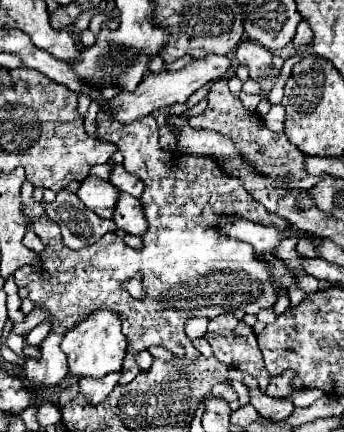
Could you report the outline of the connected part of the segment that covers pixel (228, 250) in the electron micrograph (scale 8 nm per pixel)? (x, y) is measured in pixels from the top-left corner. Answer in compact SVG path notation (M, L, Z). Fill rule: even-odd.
M151 115L135 121L135 125L107 125L103 121L103 125L97 125L97 137L115 143L123 153L125 171L145 183L141 195L141 205L149 221L145 241L139 249L131 249L115 233L107 233L97 243L75 251L65 247L57 223L41 217L31 229L41 237L45 247L41 261L47 275L37 275L33 289L47 289L47 299L35 303L49 309L47 321L51 323L51 333L63 333L79 317L87 317L99 309L115 311L121 317L127 339L133 339L127 343L119 379L119 385L127 385L139 373L135 355L153 345L165 347L187 361L201 355L185 333L191 317L211 319L233 309L255 315L277 301L277 287L271 285L267 267L257 261L251 245L223 237L213 229L219 215L235 213L253 223L279 227L287 225L287 221L267 213L263 205L245 193L241 179L223 173L213 159L161 149L159 127ZM135 275L141 277L143 299L133 299L123 289L123 283Z

